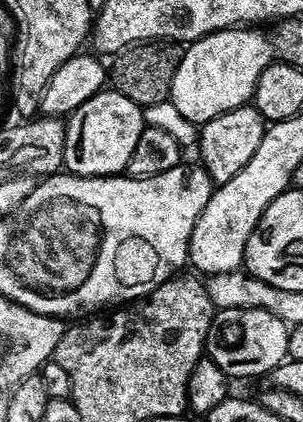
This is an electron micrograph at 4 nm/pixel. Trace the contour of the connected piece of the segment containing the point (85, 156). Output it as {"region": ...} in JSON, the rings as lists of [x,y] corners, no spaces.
{"region":[[[114,89],[97,92],[67,116],[64,124],[63,170],[69,175],[82,177],[121,174],[127,168],[130,153],[134,153],[134,145],[138,145],[138,137],[146,126],[144,115],[137,103]]]}

